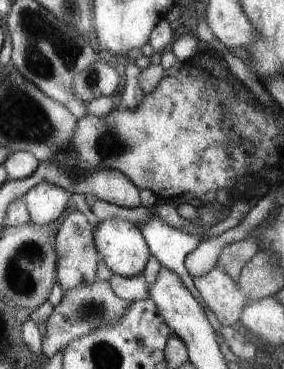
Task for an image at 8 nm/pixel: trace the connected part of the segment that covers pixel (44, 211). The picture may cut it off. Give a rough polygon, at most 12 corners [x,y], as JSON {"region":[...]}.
{"region":[[41,182],[21,200],[29,221],[45,226],[60,217],[69,195]]}

